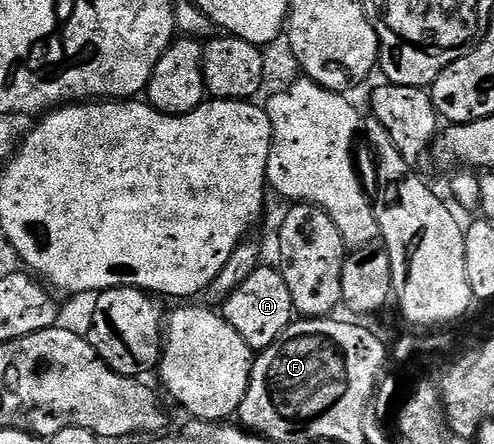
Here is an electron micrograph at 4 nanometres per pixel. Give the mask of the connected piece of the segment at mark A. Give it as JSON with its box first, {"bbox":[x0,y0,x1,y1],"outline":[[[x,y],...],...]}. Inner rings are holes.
{"bbox":[223,265,295,353],"outline":[[[262,265],[239,285],[230,295],[224,298],[225,308],[223,314],[225,320],[247,341],[247,345],[255,353],[266,351],[272,343],[285,331],[288,331],[290,323],[294,322],[295,312],[291,301],[291,289],[287,289],[287,281],[283,281],[280,270],[276,266]]]}

